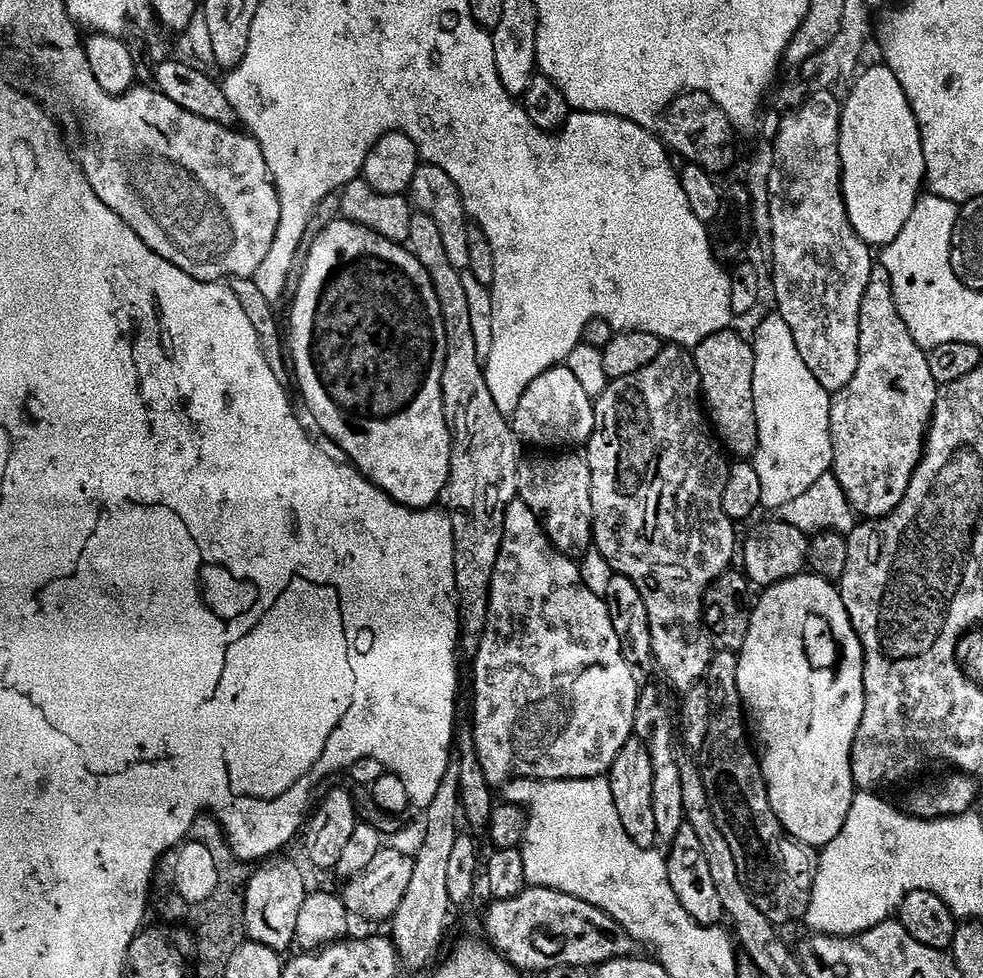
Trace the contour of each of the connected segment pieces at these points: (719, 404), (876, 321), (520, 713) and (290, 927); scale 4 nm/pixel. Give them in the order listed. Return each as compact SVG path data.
M736 330L719 332L699 344L694 355L702 400L723 451L732 458L755 457L758 422L754 410L754 350L751 343L747 339L744 341Z
M882 266L873 267L870 274L870 282L866 286L866 294L862 298L862 310L860 311L860 361L858 370L854 370L854 378L848 383L846 388L832 396L832 409L830 410L830 430L832 431L832 466L850 506L864 518L879 518L890 515L894 509L902 502L906 490L912 481L912 475L917 466L920 465L920 459L924 456L924 445L928 434L928 426L932 422L934 406L936 405L936 394L938 385L934 374L930 374L930 362L928 361L928 352L910 338L910 330L906 330L906 322L896 309L894 302L894 290L892 289L892 279L890 274Z
M518 498L512 500L506 510L504 537L490 586L490 610L486 630L479 650L474 654L476 665L472 668L472 680L476 683L476 709L472 712L470 727L472 737L476 739L476 753L482 762L482 774L486 774L486 782L493 786L505 786L512 780L524 779L540 781L593 779L611 772L614 758L618 758L622 746L626 746L626 742L633 739L636 730L634 714L642 691L642 684L636 681L634 674L636 672L623 657L623 652L623 646L620 645L618 635L614 632L607 602L598 594L594 594L590 586L586 586L580 573L580 564L573 557L563 556L550 543L542 521L534 514L534 510L530 510L530 506L526 506L526 502Z
M284 860L281 864L272 864L261 872L253 871L248 878L248 889L244 895L244 926L246 936L253 944L270 946L274 951L284 954L288 947L296 944L298 930L298 913L302 910L302 902L306 895L304 888L304 872L296 864Z

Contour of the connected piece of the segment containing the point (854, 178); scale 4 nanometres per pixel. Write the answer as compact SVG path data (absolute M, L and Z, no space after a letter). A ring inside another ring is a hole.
M886 66L868 68L856 80L848 100L843 101L840 113L840 161L843 174L840 181L844 187L844 205L850 218L850 226L869 246L892 244L902 226L910 222L914 206L920 201L925 187L926 158L922 154L922 134L914 118L914 110L894 74Z

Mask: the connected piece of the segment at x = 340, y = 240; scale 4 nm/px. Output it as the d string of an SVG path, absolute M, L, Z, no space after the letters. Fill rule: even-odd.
M343 218L334 221L322 234L307 259L306 270L298 287L297 296L291 301L292 306L292 340L290 336L290 364L294 369L294 384L300 387L304 395L304 404L312 411L316 424L323 435L328 436L348 455L351 467L362 473L376 488L382 489L394 502L407 508L430 508L437 503L436 499L445 495L450 474L452 457L452 433L448 420L444 417L444 395L442 394L442 370L446 362L446 326L442 322L442 306L434 290L426 266L414 258L402 244L395 244L374 230L352 224Z

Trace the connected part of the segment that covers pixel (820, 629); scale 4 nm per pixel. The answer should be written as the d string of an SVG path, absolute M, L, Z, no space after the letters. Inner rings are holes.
M801 574L761 592L752 610L746 643L738 653L738 690L755 739L757 736L764 747L760 769L778 822L799 844L822 850L842 834L852 805L852 747L864 709L864 651L833 581Z

